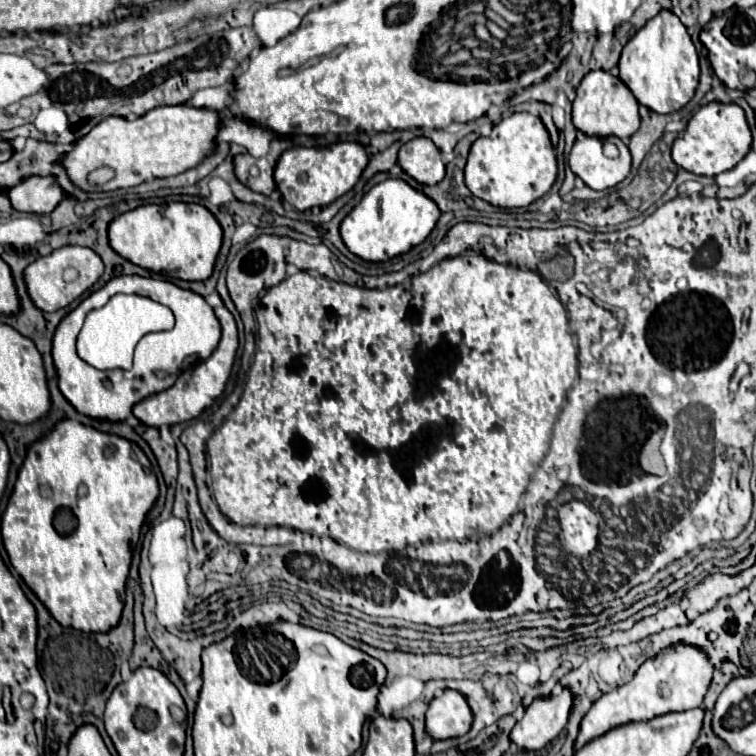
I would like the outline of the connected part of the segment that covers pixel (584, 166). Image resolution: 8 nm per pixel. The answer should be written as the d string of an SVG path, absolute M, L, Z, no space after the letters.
M579 135L569 153L571 171L595 191L615 187L629 175L629 169L631 169L631 155L627 145L621 139L611 137L611 143L619 147L619 157L615 159L605 157L603 143L605 141L601 137Z

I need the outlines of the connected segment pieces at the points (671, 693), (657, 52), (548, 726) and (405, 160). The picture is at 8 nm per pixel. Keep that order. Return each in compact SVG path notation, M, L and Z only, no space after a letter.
M677 643L677 647L667 647L665 651L661 651L661 655L655 655L653 659L641 663L635 677L629 683L605 693L601 699L593 703L591 711L581 721L575 749L617 725L629 721L647 721L669 711L685 711L699 707L709 689L709 683L713 681L713 671L715 667L709 655L701 651L701 647L693 647L689 643Z
M663 9L649 19L647 25L639 29L623 47L619 71L619 79L631 89L641 105L655 113L675 113L683 109L695 95L699 83L699 57L679 17Z
M563 687L559 695L537 697L511 731L511 741L527 751L545 747L565 727L569 711L573 711L573 691L569 687Z
M415 137L399 149L399 165L417 183L435 185L445 177L445 165L435 143L427 137Z

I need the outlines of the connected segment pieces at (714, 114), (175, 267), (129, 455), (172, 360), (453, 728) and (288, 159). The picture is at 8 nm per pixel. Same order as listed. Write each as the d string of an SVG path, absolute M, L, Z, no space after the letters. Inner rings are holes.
M709 103L701 107L689 121L687 129L673 143L673 161L677 167L703 175L715 177L723 171L733 169L751 149L751 131L745 121L745 111L735 103Z
M167 203L163 209L161 205L141 205L119 215L109 225L109 243L123 259L183 281L203 281L211 275L221 239L221 225L197 203Z
M61 419L49 435L29 445L1 517L1 539L15 571L63 627L103 633L115 627L121 617L133 547L139 541L141 525L157 495L157 477L141 447L121 439L119 435L97 431L79 421ZM57 507L73 509L79 519L77 529L67 537L57 535L53 529L53 515Z
M121 275L121 277L113 277L101 289L93 291L71 313L67 313L65 319L61 319L61 327L57 327L57 335L53 335L51 353L53 353L53 363L55 363L55 369L59 375L59 389L65 395L65 399L79 413L93 417L93 419L125 421L131 415L131 409L137 401L141 401L153 393L159 393L163 389L169 389L177 381L181 371L187 367L187 363L207 359L213 353L213 349L217 347L219 337L221 337L219 321L217 321L213 309L207 305L207 301L201 295L181 289L169 281L145 279L139 275ZM117 293L135 293L135 295L149 297L157 303L163 303L175 315L175 329L145 335L135 347L133 367L129 371L121 371L121 369L99 371L77 357L75 339L81 331L85 315L93 309L103 307L109 301L109 297L113 297Z
M445 689L441 697L435 697L431 703L429 703L429 709L427 709L427 731L433 739L449 739L449 737L459 737L463 733L469 731L469 725L471 725L471 719L473 719L473 713L465 701L465 697L459 693L459 691L453 691L453 689Z
M341 141L341 143L327 145L323 149L319 149L319 147L291 147L281 155L281 159L275 167L275 183L277 183L285 203L293 205L297 211L305 211L315 205L329 205L335 199L339 199L341 195L345 195L359 181L367 163L369 163L369 155L367 155L365 147L355 141Z

